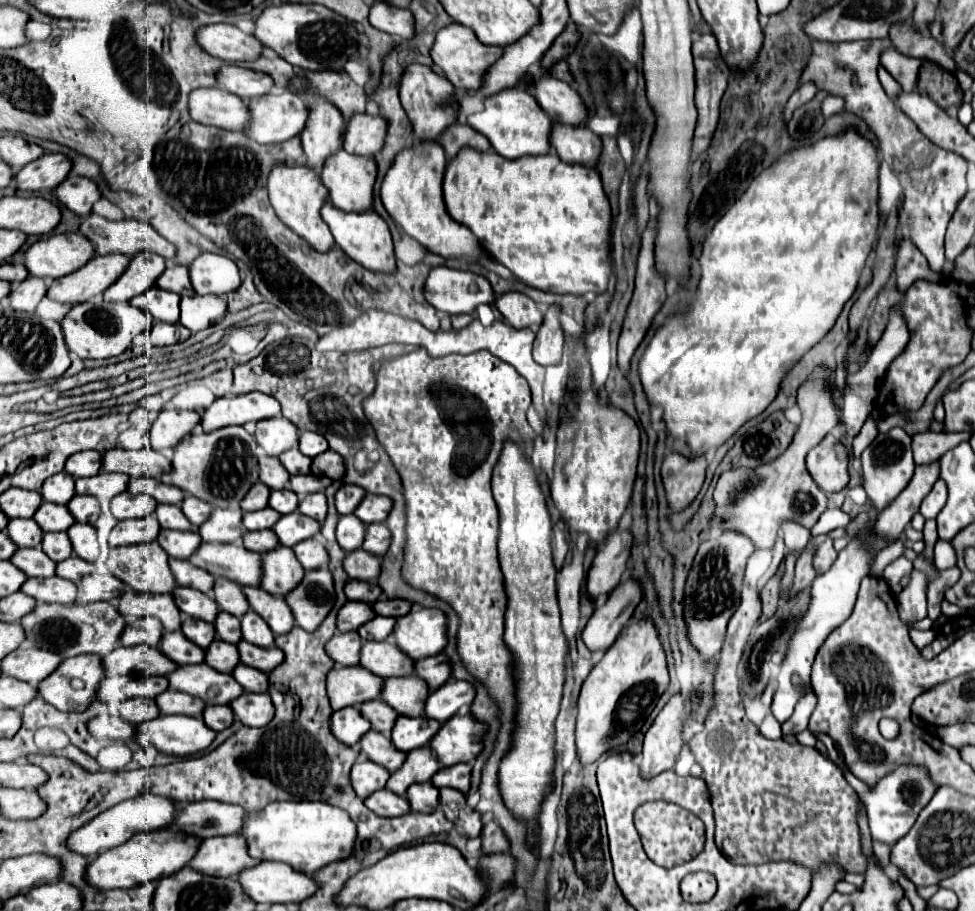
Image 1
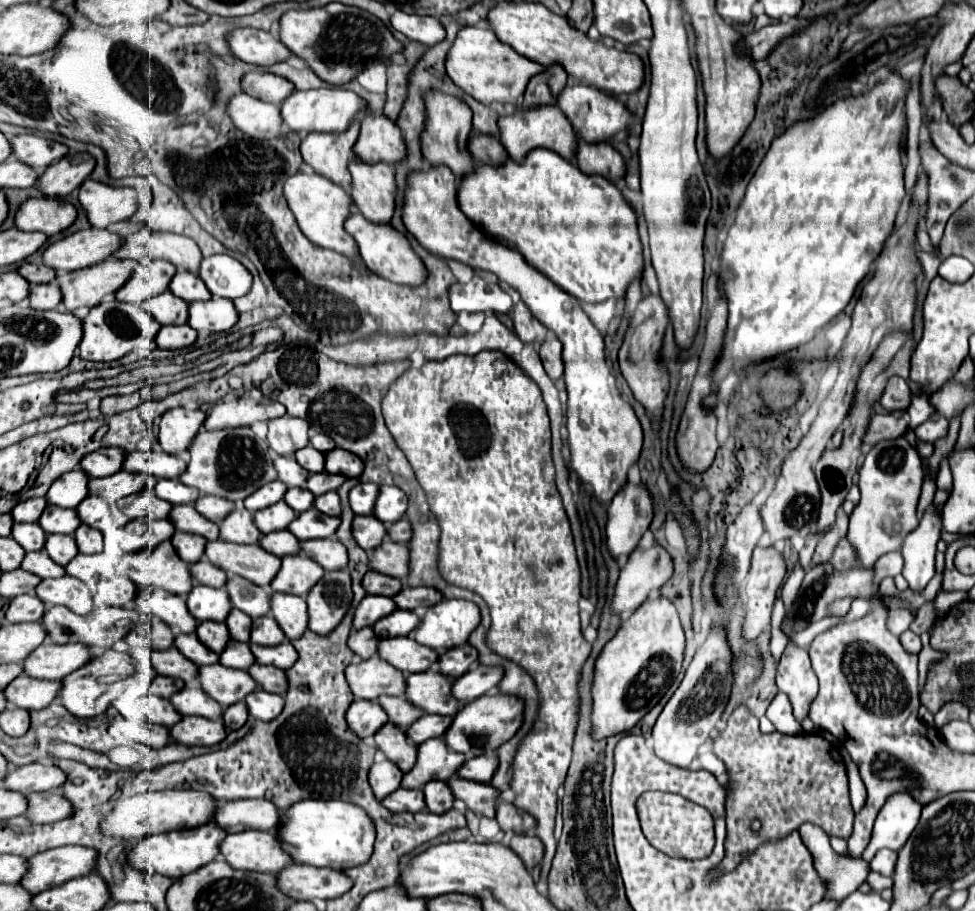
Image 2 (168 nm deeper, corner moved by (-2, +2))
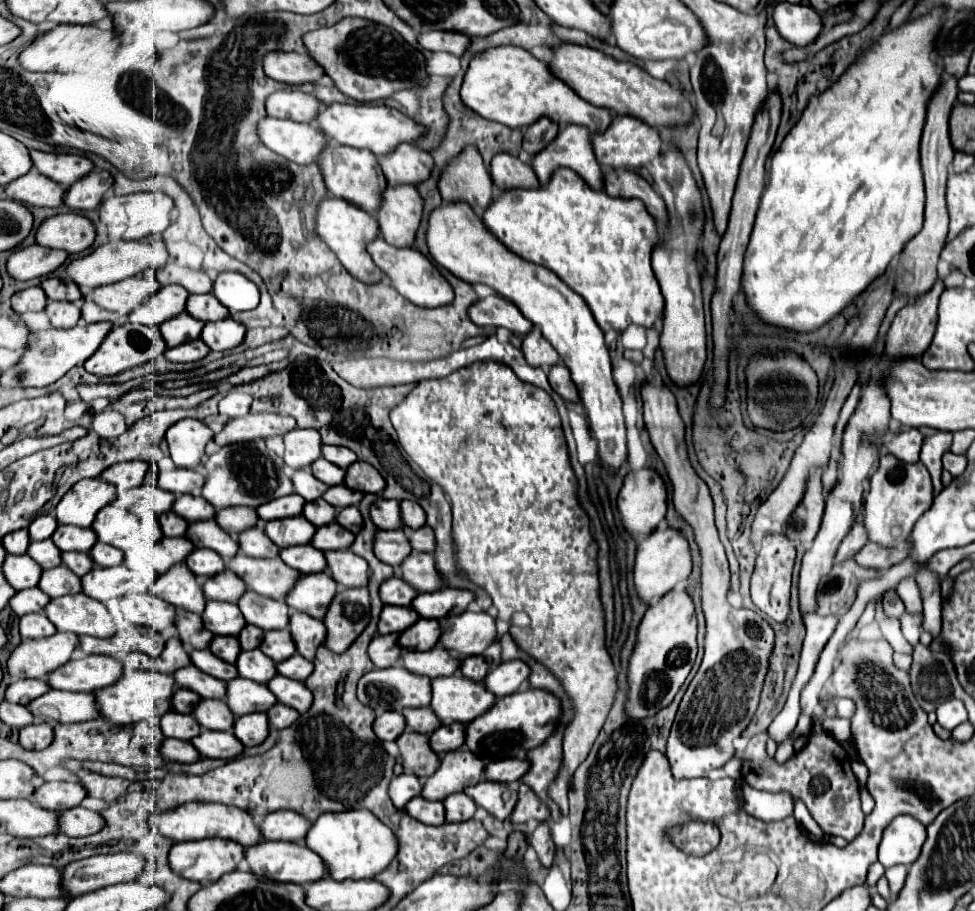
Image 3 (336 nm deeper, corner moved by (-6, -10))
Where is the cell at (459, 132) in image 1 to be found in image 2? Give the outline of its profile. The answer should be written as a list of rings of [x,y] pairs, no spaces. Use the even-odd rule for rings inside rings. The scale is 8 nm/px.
[[[488,134],[472,136],[468,142],[468,150],[476,162],[486,160],[486,164],[502,164],[502,160],[508,160],[508,152],[506,148],[502,148],[502,142]]]

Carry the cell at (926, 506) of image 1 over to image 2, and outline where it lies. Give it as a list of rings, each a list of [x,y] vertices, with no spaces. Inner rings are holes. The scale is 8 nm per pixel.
[[[942,460],[942,464],[938,466],[938,488],[952,490],[952,474],[950,474],[948,460]]]

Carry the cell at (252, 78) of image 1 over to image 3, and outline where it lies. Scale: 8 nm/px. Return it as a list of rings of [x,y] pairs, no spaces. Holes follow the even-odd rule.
[[[278,90],[266,98],[266,114],[274,118],[288,118],[294,122],[312,122],[314,112],[322,104],[300,90]]]

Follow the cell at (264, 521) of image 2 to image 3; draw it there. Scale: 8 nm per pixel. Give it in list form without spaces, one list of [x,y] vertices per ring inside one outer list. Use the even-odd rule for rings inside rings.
[[[302,516],[270,520],[264,524],[264,530],[278,548],[308,544],[310,536],[314,536],[314,524],[310,524],[308,520],[302,520]]]

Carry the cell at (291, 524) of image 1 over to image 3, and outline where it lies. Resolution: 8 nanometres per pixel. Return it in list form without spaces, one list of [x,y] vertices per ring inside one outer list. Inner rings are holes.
[[[326,524],[322,528],[316,528],[316,534],[312,536],[310,544],[322,552],[326,550],[342,550],[348,548],[354,542],[354,534],[342,528],[340,524]]]

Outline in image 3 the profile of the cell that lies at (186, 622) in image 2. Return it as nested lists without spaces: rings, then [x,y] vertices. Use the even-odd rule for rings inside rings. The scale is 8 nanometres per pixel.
[[[180,608],[176,610],[176,630],[180,634],[182,644],[188,648],[204,650],[210,646],[210,640],[214,638],[214,634],[204,628],[202,618],[198,614]]]

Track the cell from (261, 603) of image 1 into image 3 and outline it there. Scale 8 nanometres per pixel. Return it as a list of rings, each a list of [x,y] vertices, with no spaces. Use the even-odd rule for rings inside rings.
[[[292,612],[288,628],[290,628],[290,634],[296,644],[298,654],[304,656],[306,660],[314,660],[314,652],[324,640],[322,620],[316,620],[316,618],[302,614],[302,612]]]

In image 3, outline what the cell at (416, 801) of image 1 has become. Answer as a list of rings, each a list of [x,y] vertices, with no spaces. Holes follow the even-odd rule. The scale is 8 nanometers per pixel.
[[[450,794],[444,800],[446,822],[464,822],[470,820],[476,812],[476,804],[466,794]]]

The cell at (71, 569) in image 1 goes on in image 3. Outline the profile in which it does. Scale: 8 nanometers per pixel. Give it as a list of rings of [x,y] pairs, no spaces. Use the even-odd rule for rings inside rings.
[[[94,566],[80,580],[82,580],[82,592],[100,602],[106,602],[108,598],[118,598],[130,592],[132,588],[134,592],[146,592],[148,584],[152,582],[134,576],[134,572],[130,572],[126,566],[112,566],[112,568]]]

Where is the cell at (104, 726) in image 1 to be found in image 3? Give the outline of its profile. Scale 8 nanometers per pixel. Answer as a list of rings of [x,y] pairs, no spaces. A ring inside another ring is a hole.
[[[176,738],[162,740],[160,756],[168,758],[172,762],[196,762],[196,760],[200,760],[198,752],[194,752],[194,748],[190,748],[190,742],[176,740]]]

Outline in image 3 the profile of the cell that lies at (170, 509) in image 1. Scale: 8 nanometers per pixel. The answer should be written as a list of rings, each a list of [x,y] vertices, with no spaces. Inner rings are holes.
[[[214,518],[208,520],[198,520],[190,522],[186,538],[196,546],[196,548],[210,548],[222,556],[222,560],[230,560],[230,556],[238,554],[238,542],[214,524]]]

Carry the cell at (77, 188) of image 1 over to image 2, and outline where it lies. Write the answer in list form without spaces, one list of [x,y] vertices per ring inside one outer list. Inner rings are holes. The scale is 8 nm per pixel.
[[[90,178],[80,186],[78,198],[88,212],[90,224],[96,228],[128,220],[138,210],[138,194],[134,188],[116,188]]]

